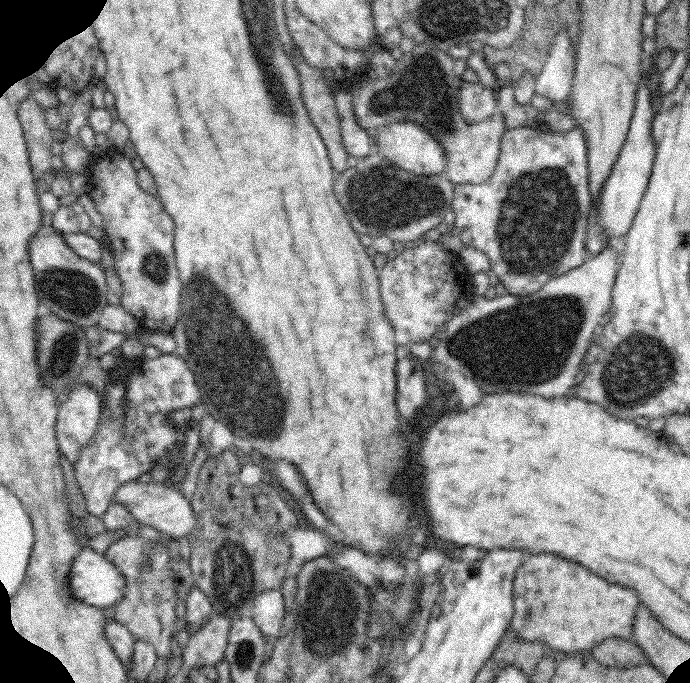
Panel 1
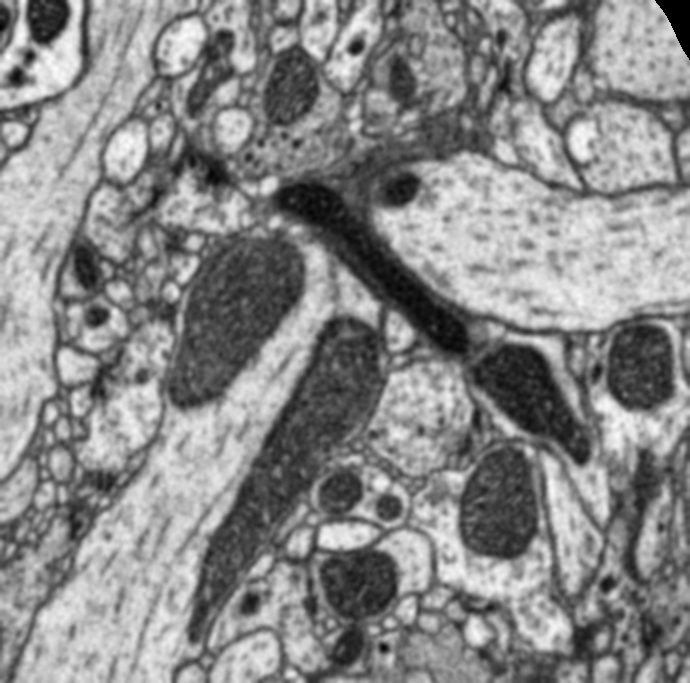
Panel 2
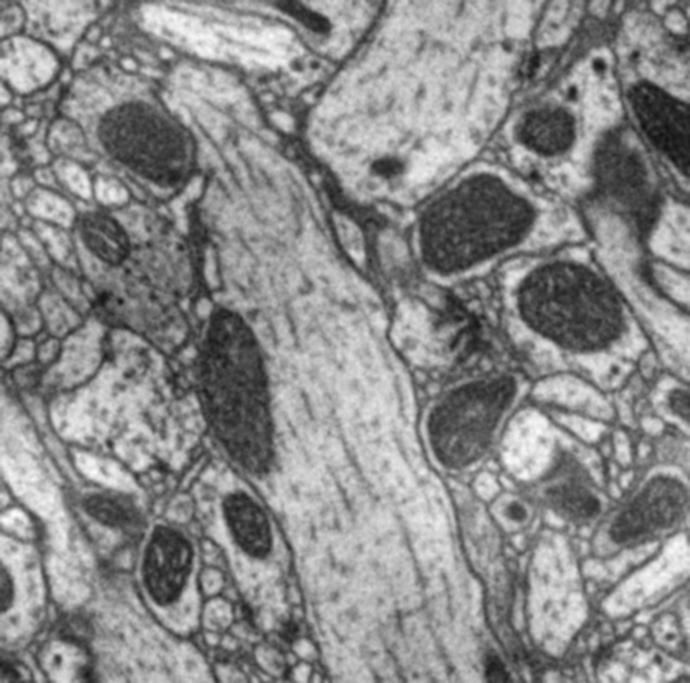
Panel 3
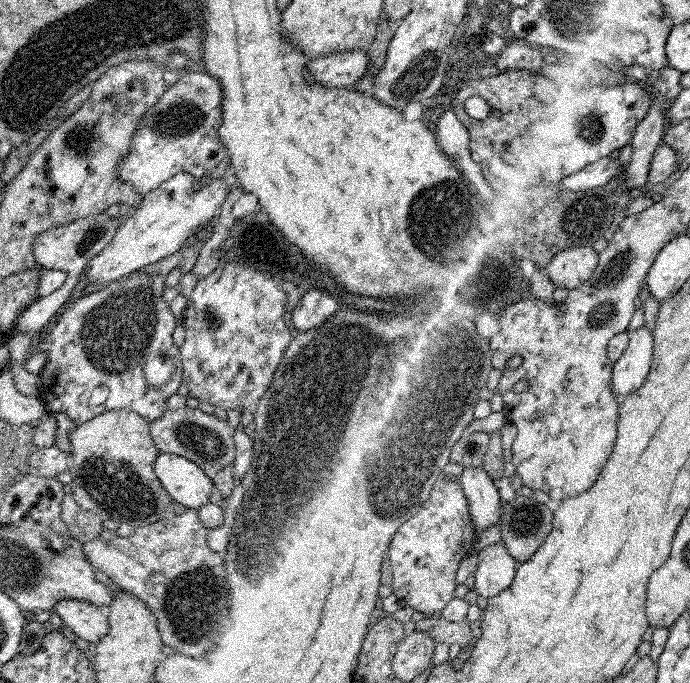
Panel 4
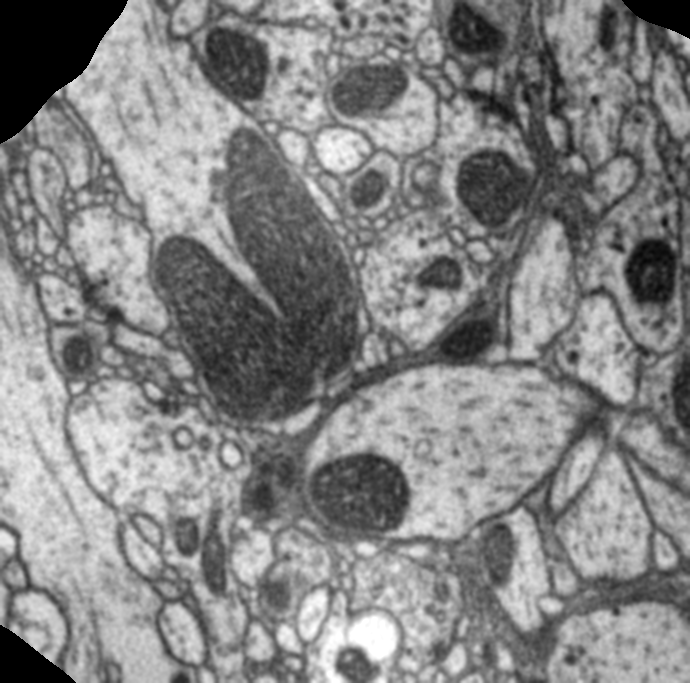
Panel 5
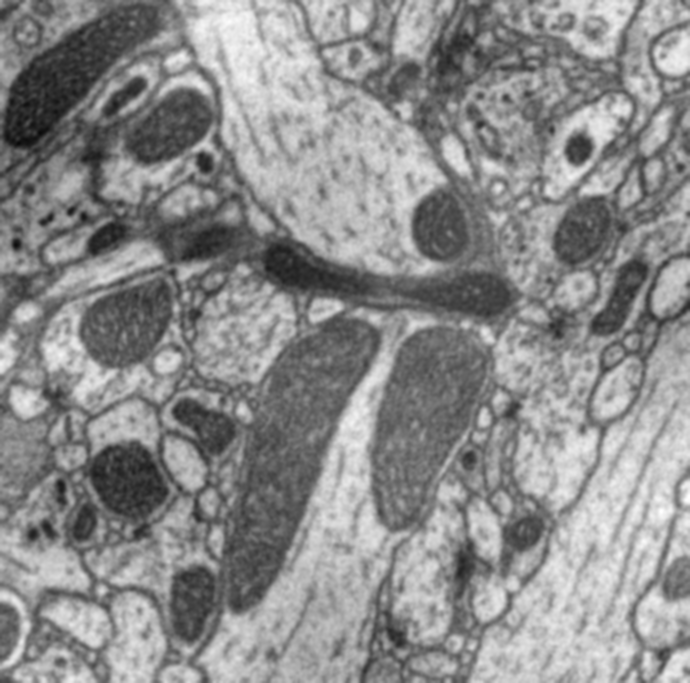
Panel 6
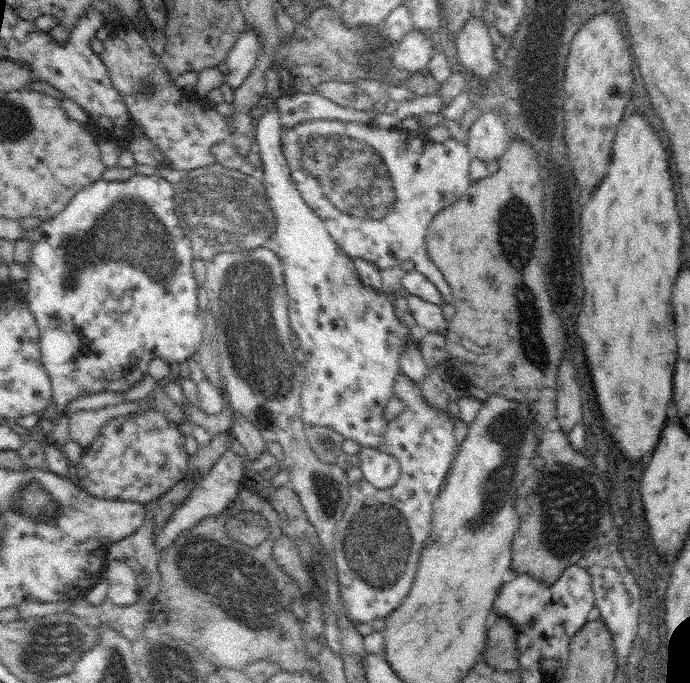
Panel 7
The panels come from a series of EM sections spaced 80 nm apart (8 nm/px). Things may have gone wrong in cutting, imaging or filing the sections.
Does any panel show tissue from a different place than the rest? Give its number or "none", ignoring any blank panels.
7

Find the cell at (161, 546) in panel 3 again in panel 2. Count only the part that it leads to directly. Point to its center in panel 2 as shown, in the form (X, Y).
(97, 324)

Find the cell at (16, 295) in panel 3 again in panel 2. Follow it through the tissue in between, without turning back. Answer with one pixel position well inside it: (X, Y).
(196, 97)

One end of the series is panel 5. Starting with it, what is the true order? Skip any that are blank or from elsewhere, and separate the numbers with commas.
5, 4, 6, 2, 1, 3

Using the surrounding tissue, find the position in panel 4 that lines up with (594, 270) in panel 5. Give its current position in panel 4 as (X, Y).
(129, 191)

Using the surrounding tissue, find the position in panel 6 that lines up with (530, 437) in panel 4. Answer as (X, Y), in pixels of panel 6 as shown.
(524, 447)

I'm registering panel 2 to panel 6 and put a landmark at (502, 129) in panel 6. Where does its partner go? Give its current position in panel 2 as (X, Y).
(421, 84)

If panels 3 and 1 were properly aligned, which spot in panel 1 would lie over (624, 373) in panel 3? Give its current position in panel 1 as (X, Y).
(538, 136)

